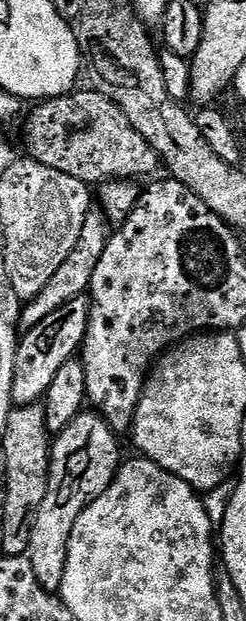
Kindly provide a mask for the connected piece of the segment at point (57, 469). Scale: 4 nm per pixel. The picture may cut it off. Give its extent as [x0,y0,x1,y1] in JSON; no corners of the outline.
[27,409,123,592]

